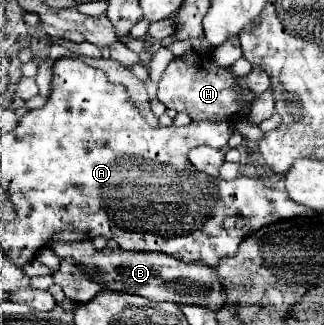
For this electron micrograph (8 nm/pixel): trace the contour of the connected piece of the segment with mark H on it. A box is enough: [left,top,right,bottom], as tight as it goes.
[158,54,240,120]

